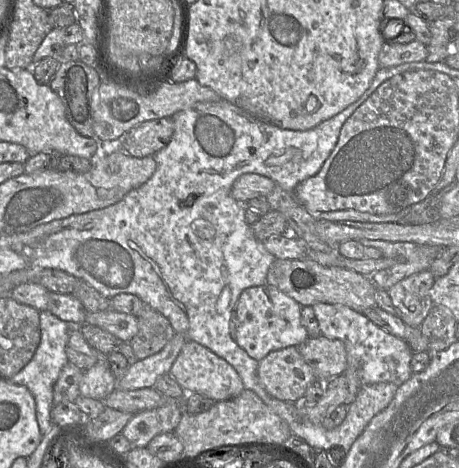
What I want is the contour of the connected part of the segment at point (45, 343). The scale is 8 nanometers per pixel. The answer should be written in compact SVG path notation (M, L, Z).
M42 310L42 311L39 311L39 313L40 313L39 314L39 319L40 319L40 331L41 331L41 339L40 339L39 346L37 347L37 349L35 351L35 354L33 355L32 359L27 363L27 365L24 368L22 368L17 374L15 374L11 378L9 378L9 381L14 383L14 384L25 386L26 388L28 388L28 390L33 395L34 400L35 400L36 418L37 418L37 422L38 422L38 425L39 425L40 432L43 436L44 434L46 434L49 431L49 429L51 427L51 410L52 410L52 407L53 407L53 388L54 388L54 384L56 383L62 368L68 363L68 358L67 358L67 355L66 355L66 346L67 346L67 342L69 340L69 334L70 334L70 331L71 331L72 327L73 326L78 326L78 325L71 325L68 322L65 322L65 321L61 320L60 318L56 317L54 314L52 314L48 310Z

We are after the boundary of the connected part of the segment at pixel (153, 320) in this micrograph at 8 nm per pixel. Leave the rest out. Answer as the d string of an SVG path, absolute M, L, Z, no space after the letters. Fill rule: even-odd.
M150 306L137 318L138 332L130 344L136 358L142 360L162 350L176 332L169 320Z

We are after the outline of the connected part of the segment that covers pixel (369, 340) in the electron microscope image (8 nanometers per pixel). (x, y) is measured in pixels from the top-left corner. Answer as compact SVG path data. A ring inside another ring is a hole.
M317 303L312 307L319 323L321 335L330 339L339 339L345 345L347 364L342 374L347 378L348 384L355 384L359 389L365 385L381 382L390 382L401 386L411 377L413 372L410 368L410 361L413 352L405 340L388 333L368 319L363 313L357 312L348 306Z

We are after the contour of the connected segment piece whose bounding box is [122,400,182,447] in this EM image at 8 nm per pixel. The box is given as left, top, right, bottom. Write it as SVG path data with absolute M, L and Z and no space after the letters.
M171 400L161 407L134 414L122 434L132 447L146 447L156 435L173 432L181 417L181 400Z

